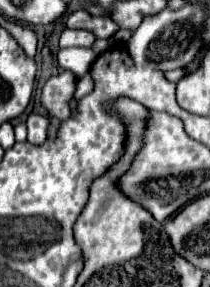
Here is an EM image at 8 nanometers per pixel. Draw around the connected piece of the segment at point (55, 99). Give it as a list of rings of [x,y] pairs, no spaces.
[[[64,70],[58,76],[52,76],[42,90],[42,104],[48,110],[52,120],[50,138],[56,136],[56,130],[62,120],[70,116],[70,100],[74,96],[74,74]]]

